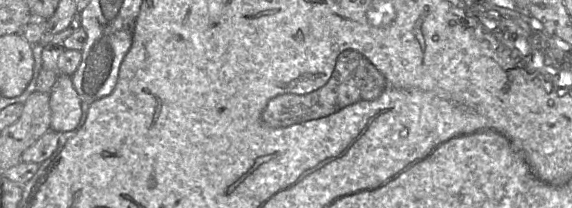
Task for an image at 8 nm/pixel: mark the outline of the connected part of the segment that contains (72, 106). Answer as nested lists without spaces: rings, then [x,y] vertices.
[[[59,73],[49,94],[51,108],[51,130],[73,131],[82,119],[82,104],[71,76]]]

